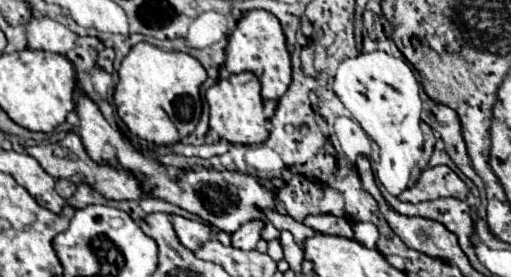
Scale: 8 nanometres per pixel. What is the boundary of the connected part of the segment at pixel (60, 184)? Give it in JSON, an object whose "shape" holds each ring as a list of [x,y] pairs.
{"shape":[[[59,178],[59,180],[55,182],[55,190],[57,190],[57,194],[59,194],[61,198],[69,200],[69,198],[75,194],[77,184],[75,184],[75,182],[71,182],[71,180],[63,180],[63,178]]]}

